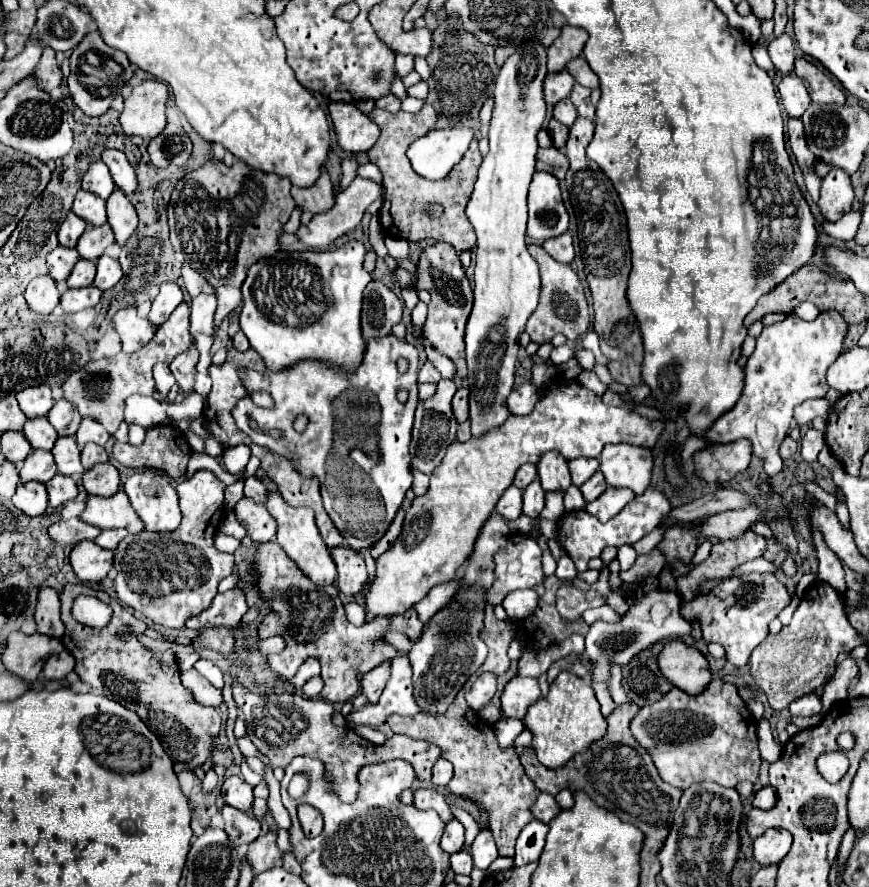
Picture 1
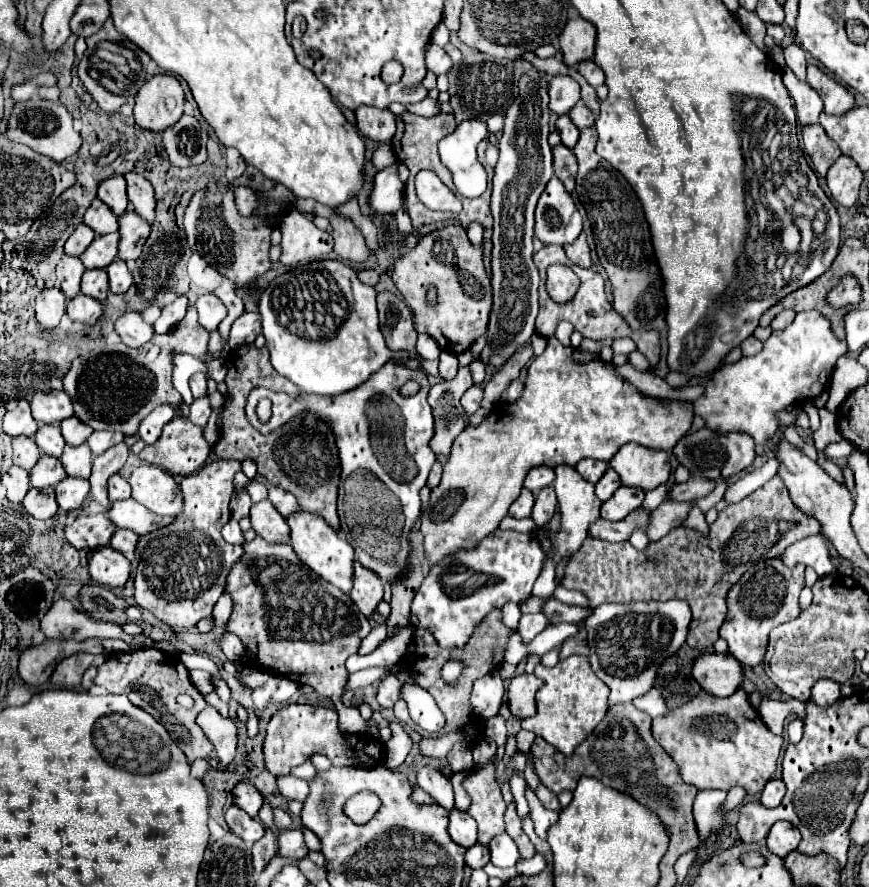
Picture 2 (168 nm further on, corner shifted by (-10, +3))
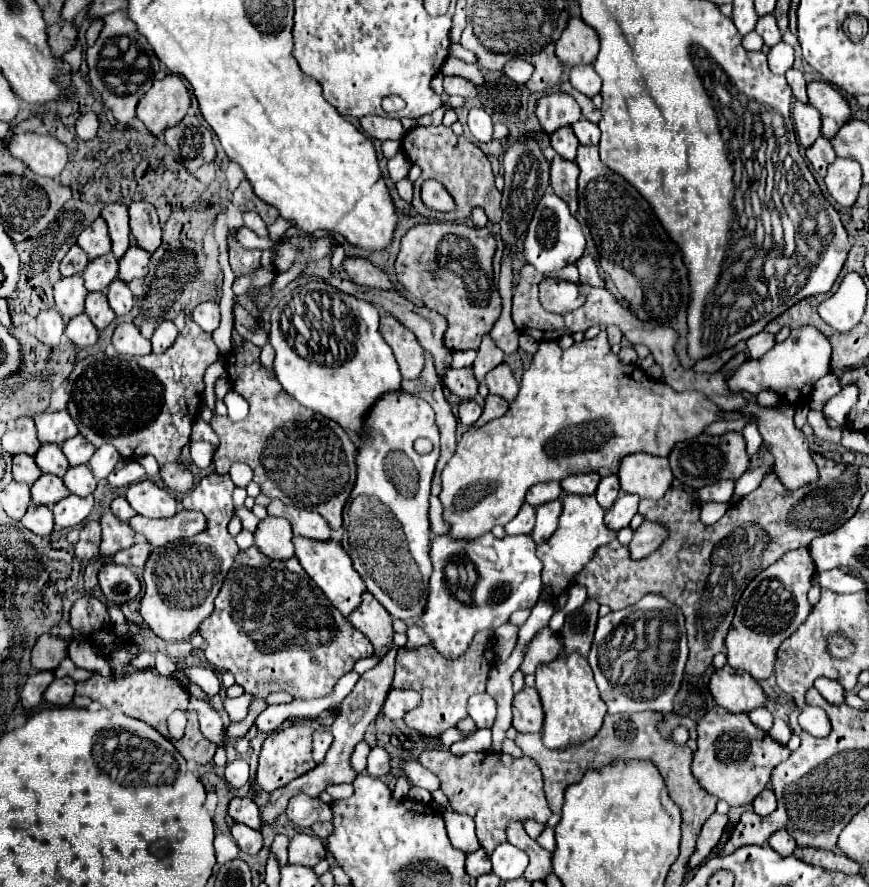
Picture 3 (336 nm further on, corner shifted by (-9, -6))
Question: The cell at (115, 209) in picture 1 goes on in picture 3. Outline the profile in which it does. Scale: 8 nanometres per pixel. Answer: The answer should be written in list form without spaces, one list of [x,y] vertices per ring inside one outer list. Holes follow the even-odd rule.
[[[132,242],[128,252],[118,260],[120,262],[118,278],[128,282],[132,278],[146,276],[146,272],[148,272],[148,260],[150,260],[150,252],[144,252],[144,248],[136,248],[136,242]]]

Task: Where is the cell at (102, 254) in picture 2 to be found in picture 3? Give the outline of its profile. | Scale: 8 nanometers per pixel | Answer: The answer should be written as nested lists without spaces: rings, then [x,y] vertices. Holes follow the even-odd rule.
[[[104,254],[96,260],[90,260],[86,270],[84,270],[84,282],[86,288],[92,290],[106,290],[108,284],[116,278],[118,274],[118,260],[110,254]]]

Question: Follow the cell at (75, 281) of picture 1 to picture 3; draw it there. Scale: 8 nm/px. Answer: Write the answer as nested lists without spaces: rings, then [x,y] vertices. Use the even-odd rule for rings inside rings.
[[[88,292],[88,296],[86,296],[86,310],[84,312],[90,316],[92,324],[98,330],[104,330],[116,318],[116,314],[112,312],[104,292]]]

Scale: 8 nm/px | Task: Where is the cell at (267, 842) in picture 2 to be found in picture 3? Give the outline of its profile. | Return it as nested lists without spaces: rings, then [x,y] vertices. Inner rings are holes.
[[[398,646],[390,648],[390,650],[382,656],[382,660],[380,660],[372,670],[368,670],[368,672],[364,672],[364,674],[360,676],[360,680],[356,682],[354,690],[342,700],[342,704],[340,704],[340,708],[338,708],[338,716],[336,716],[334,724],[330,726],[330,732],[332,732],[332,736],[334,736],[334,742],[332,742],[330,750],[326,752],[324,762],[318,764],[314,770],[306,772],[304,776],[292,780],[292,782],[286,784],[284,788],[278,788],[276,792],[270,794],[270,800],[268,800],[268,804],[264,806],[264,810],[262,810],[262,824],[264,824],[264,826],[270,826],[280,814],[284,814],[288,800],[290,800],[294,794],[302,792],[304,788],[306,788],[306,794],[308,794],[308,796],[316,798],[328,784],[350,784],[350,782],[356,778],[356,772],[354,772],[354,768],[352,768],[352,764],[350,764],[350,756],[352,756],[352,752],[354,752],[354,746],[364,738],[364,732],[366,732],[368,724],[374,722],[376,714],[380,712],[380,708],[382,708],[384,700],[386,700],[386,694],[388,694],[388,690],[390,690],[392,676],[394,676],[394,658],[396,658],[396,652],[398,652]]]

